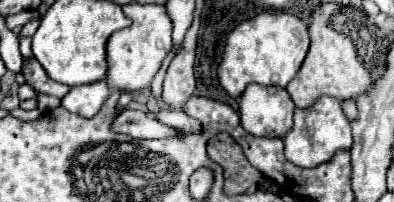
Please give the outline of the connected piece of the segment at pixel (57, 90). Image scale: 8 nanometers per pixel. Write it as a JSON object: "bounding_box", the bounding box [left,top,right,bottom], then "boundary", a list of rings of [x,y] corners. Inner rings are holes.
{"bounding_box":[22,57,68,99],"boundary":[[[28,57],[24,59],[22,65],[22,75],[26,79],[26,83],[38,93],[38,95],[54,95],[58,99],[62,99],[68,93],[68,85],[60,85],[56,81],[52,81],[46,71],[42,69],[42,65],[36,61],[36,57]]]}

